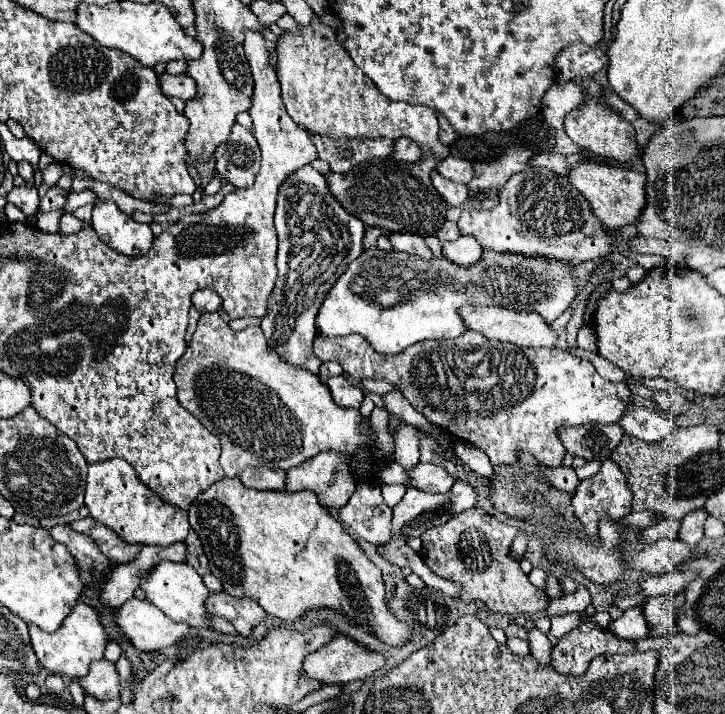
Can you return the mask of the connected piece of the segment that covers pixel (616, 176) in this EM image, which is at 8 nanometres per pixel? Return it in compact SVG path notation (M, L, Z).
M579 160L577 164L573 164L569 172L569 180L589 200L589 204L595 210L595 216L599 216L609 230L621 230L623 226L639 222L639 216L647 202L645 174L633 172L631 168L623 168L623 166L609 166L609 164L595 164L595 162Z

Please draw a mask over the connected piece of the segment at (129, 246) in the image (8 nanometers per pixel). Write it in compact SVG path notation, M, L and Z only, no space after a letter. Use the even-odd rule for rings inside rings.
M95 200L91 226L107 246L127 256L147 254L153 242L153 232L149 224L139 224L131 220L125 212L117 208L115 202L109 200Z

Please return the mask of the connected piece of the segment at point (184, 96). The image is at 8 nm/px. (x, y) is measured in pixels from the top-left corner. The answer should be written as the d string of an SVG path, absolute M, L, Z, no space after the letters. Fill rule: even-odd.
M165 72L159 76L159 86L161 86L165 96L175 96L175 98L181 98L185 102L195 98L195 82L185 74L171 76Z

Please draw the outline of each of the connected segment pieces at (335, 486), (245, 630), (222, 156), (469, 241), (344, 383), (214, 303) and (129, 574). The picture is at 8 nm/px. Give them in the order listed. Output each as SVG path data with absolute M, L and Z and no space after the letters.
M323 452L303 468L293 468L285 478L285 492L311 490L317 494L319 504L325 508L341 508L356 489L356 481L347 460L339 460L339 456L331 456L331 452Z
M227 592L209 594L207 610L211 612L211 616L229 620L237 628L237 632L245 638L251 638L253 628L267 618L267 612L255 600L251 598L239 600L229 596Z
M235 124L229 138L215 150L215 168L219 176L231 182L235 188L253 186L259 172L259 162L261 150L257 140L241 124Z
M459 236L459 240L443 244L443 252L447 260L451 260L453 264L459 264L461 268L469 268L469 266L475 266L477 260L481 260L483 250L475 238Z
M331 376L327 380L327 386L333 394L335 404L345 406L345 408L359 408L363 402L363 390L353 386L345 376Z
M197 290L197 292L193 292L193 294L191 294L191 304L195 306L195 310L197 310L199 314L221 310L219 294L213 292L213 290Z
M183 542L171 544L167 548L155 548L155 546L143 546L135 560L127 564L119 564L109 580L105 582L105 588L99 594L101 604L109 608L121 608L129 598L133 598L133 592L141 588L143 580L147 578L147 572L151 572L159 562L185 562L187 548Z

